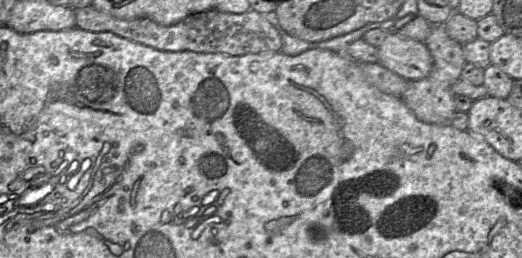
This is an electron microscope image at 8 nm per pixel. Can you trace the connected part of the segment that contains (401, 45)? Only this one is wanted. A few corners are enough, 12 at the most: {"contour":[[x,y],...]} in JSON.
{"contour":[[388,31],[378,63],[407,80],[432,70],[424,42]]}

